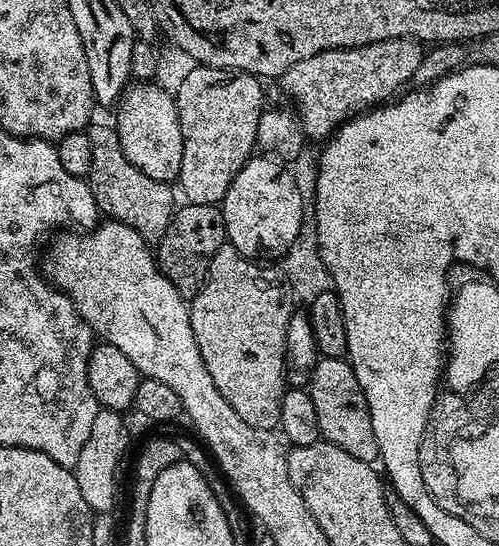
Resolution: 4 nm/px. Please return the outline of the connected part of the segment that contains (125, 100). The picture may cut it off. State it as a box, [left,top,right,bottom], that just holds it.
[115,82,183,181]

